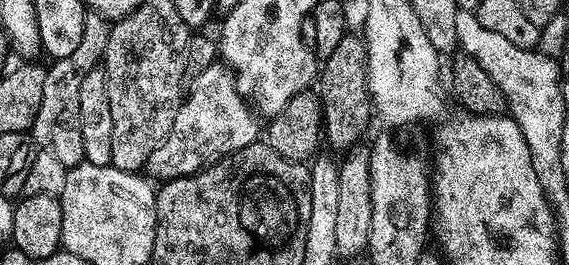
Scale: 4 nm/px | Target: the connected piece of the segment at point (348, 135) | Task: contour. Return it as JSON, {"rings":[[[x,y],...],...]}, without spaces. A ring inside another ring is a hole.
{"rings":[[[347,34],[340,38],[336,50],[324,57],[320,68],[320,84],[322,92],[320,99],[324,105],[324,136],[334,148],[350,150],[366,132],[366,127],[372,120],[372,105],[370,102],[370,87],[368,86],[368,58],[366,57],[366,42],[361,35]]]}

